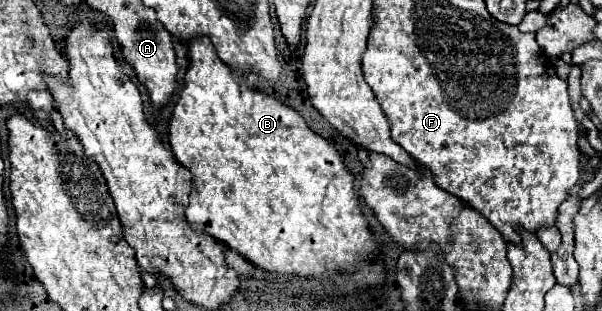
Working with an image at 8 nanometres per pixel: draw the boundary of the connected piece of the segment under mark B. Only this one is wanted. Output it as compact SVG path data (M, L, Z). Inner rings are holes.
M197 35L189 41L187 45L187 57L189 57L189 65L185 69L185 79L183 79L183 89L179 93L177 103L173 105L173 113L169 119L169 145L177 157L177 161L181 165L185 165L191 171L191 193L189 193L189 203L185 207L185 217L187 221L191 221L191 225L195 225L195 229L203 229L205 233L209 233L211 237L227 243L231 249L235 249L237 253L241 253L245 259L249 259L253 265L267 269L267 271L279 271L285 275L313 275L313 277L323 277L323 279L331 279L333 283L337 283L337 293L347 293L349 289L355 287L379 287L385 275L385 269L381 263L371 263L371 255L377 253L377 243L367 227L367 221L359 209L357 197L353 195L353 175L347 171L347 167L343 165L339 153L335 151L335 147L331 147L321 135L313 133L309 129L309 125L305 123L305 119L289 105L285 105L279 97L269 95L265 91L253 89L245 83L245 77L239 77L231 67L227 67L215 53L215 47L211 45L207 35Z

